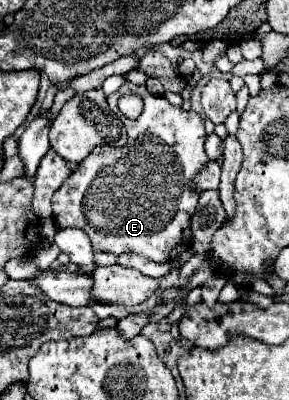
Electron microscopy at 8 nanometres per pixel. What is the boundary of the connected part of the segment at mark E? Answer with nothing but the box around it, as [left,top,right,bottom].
[53,81,209,263]

